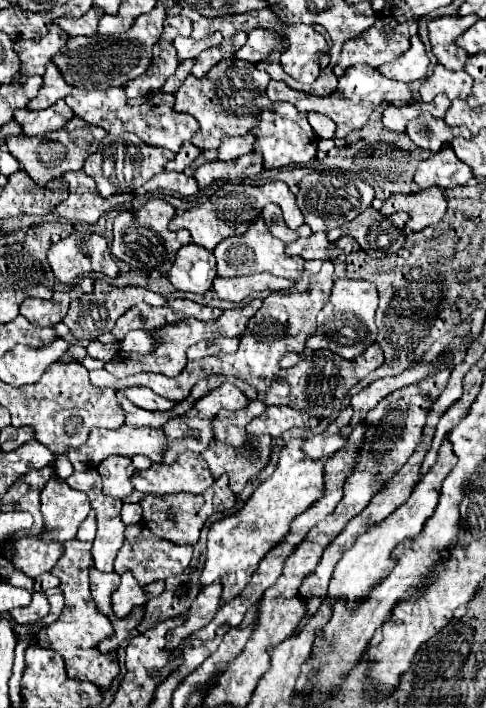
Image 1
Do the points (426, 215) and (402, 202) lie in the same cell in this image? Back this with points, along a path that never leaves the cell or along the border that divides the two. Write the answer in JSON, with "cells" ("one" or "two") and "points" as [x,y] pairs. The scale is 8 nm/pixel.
{"cells":"one","points":[[416,204]]}

